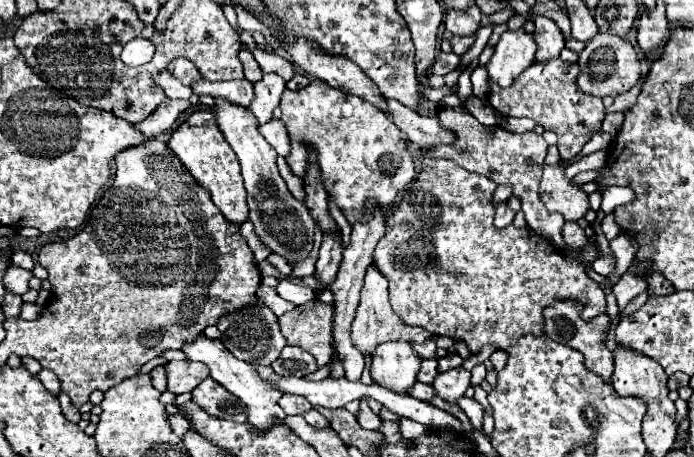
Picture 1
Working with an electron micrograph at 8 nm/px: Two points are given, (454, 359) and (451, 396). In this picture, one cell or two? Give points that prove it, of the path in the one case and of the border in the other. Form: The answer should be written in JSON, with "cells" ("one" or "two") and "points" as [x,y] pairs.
{"cells":"two","points":[[439,373],[444,373],[448,370],[453,370],[459,368],[460,366],[463,366]]}

